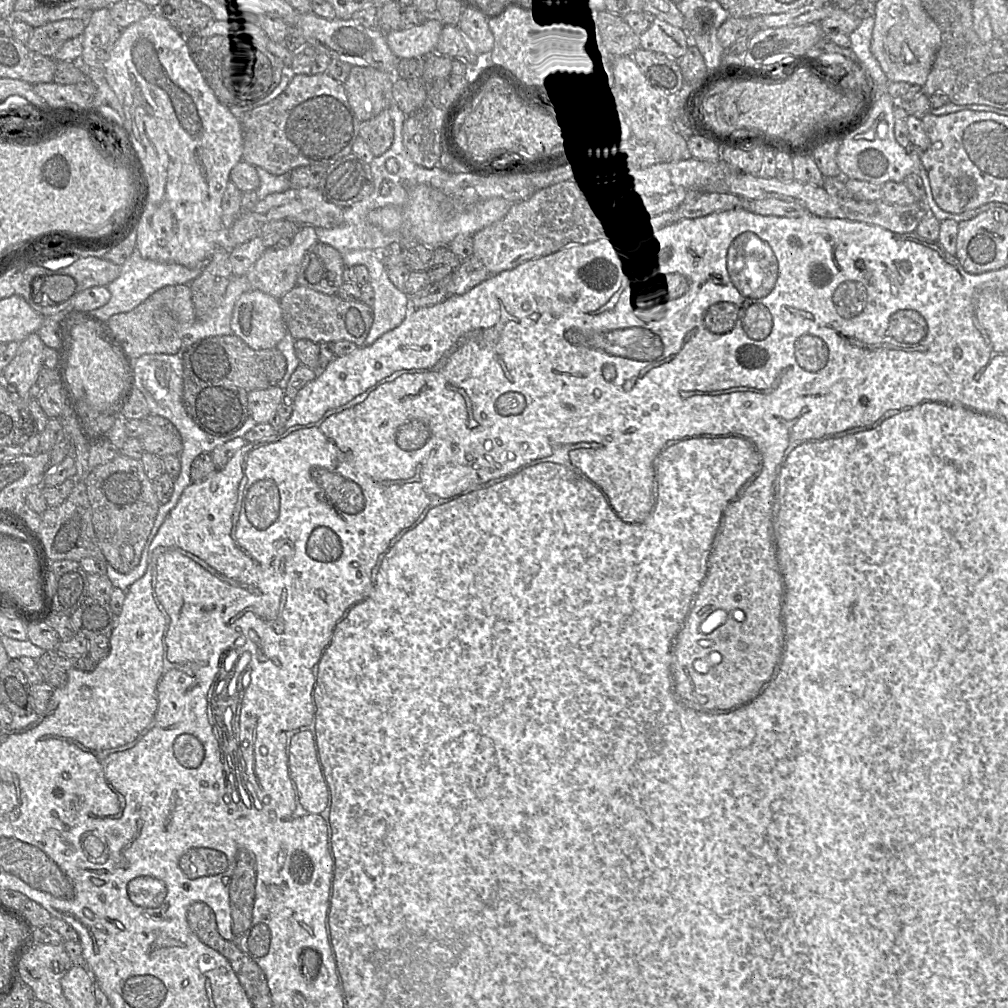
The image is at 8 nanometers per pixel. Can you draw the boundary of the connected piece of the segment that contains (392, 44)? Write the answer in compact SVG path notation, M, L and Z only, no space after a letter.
M431 16L418 25L386 32L386 42L398 59L427 57L436 52L443 27L437 16Z

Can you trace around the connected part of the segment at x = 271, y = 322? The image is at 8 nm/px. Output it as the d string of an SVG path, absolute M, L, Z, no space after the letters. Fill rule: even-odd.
M249 289L239 297L231 328L254 350L274 348L288 333L280 300L257 289Z

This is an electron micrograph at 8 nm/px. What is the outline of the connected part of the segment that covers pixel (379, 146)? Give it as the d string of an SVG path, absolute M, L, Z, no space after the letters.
M389 110L361 122L359 136L366 142L374 156L384 154L391 147L394 138Z

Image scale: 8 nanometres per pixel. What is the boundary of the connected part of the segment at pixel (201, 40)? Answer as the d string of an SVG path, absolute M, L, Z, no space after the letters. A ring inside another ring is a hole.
M192 35L186 38L193 61L216 98L227 107L267 96L277 87L286 72L284 63L273 55L266 45L249 38L231 35Z

